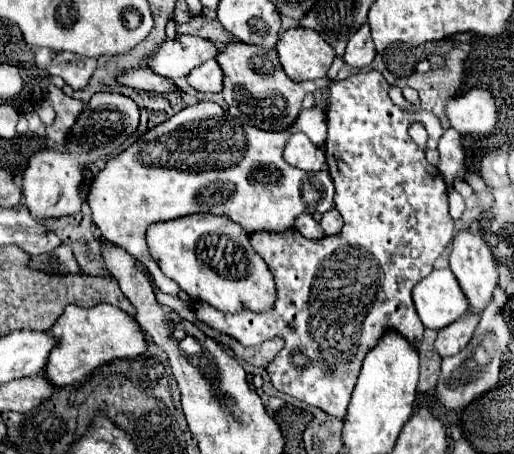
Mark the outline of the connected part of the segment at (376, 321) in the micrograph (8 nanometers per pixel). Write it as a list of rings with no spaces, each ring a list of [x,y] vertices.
[[[375,70],[359,72],[331,84],[331,102],[327,108],[329,136],[325,154],[331,178],[335,182],[335,208],[345,220],[343,230],[337,236],[323,236],[319,240],[309,240],[295,232],[295,228],[279,234],[251,234],[255,252],[267,262],[275,276],[275,306],[263,314],[249,310],[223,314],[215,308],[209,308],[205,302],[195,302],[195,314],[201,322],[223,334],[229,334],[243,346],[257,346],[277,336],[283,338],[285,348],[267,368],[273,386],[279,392],[317,406],[339,420],[345,420],[351,392],[355,388],[365,354],[377,346],[385,332],[393,330],[407,338],[413,346],[419,344],[425,328],[413,308],[411,290],[419,280],[431,274],[435,258],[445,250],[455,228],[447,208],[445,180],[441,178],[439,170],[427,162],[425,150],[421,150],[407,132],[413,122],[423,124],[429,134],[427,148],[435,148],[443,134],[441,122],[431,112],[401,110],[391,102],[387,92],[387,80]]]

